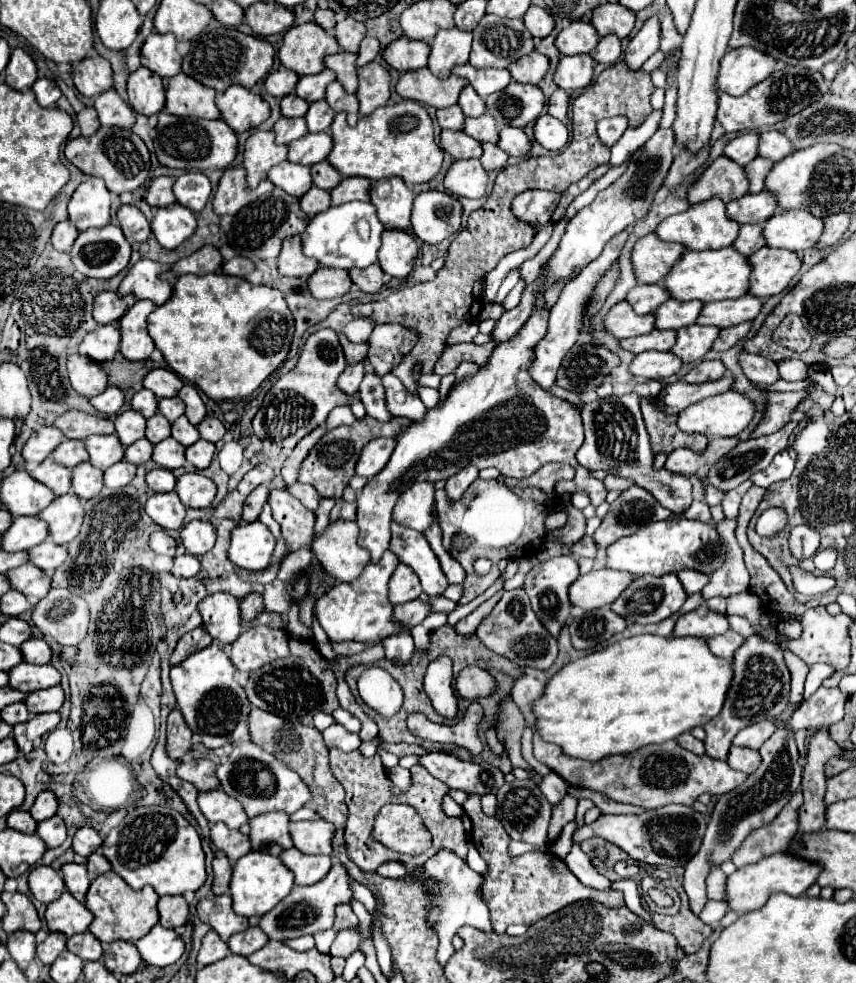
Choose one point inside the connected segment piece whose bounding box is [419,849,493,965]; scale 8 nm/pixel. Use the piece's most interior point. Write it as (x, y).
(455, 891)

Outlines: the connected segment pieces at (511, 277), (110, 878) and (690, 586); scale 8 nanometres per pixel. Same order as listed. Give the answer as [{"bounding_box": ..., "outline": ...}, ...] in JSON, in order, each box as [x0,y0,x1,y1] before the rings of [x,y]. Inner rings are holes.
[{"bounding_box":[493,268,520,303],"outline":[[[516,268],[512,270],[504,279],[493,302],[503,303],[506,296],[515,287],[515,285],[519,282],[519,280],[520,280],[519,268]]]},{"bounding_box":[85,871,159,943],"outline":[[[115,871],[99,875],[91,881],[87,891],[87,901],[85,901],[85,907],[95,915],[93,923],[89,925],[89,931],[101,943],[111,943],[115,939],[135,943],[141,937],[145,937],[151,931],[151,927],[157,925],[159,921],[157,899],[159,895],[155,893],[155,889],[151,889],[151,885],[145,885],[139,891],[133,891],[121,877],[117,877]]]},{"bounding_box":[677,569,709,595],"outline":[[[687,569],[687,571],[681,571],[677,573],[679,581],[683,583],[685,591],[691,595],[691,593],[699,593],[707,583],[709,583],[709,577],[705,573],[697,573],[693,569]]]}]

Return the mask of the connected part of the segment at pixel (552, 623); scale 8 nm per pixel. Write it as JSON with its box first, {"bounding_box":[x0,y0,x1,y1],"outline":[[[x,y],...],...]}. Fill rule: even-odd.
{"bounding_box":[523,555,579,637],"outline":[[[557,555],[557,557],[551,557],[547,561],[541,561],[525,577],[523,589],[529,595],[537,617],[543,621],[543,625],[547,625],[547,629],[553,637],[557,637],[561,627],[565,627],[565,623],[569,621],[571,603],[567,597],[567,589],[577,577],[579,577],[579,565],[573,559],[573,555]]]}

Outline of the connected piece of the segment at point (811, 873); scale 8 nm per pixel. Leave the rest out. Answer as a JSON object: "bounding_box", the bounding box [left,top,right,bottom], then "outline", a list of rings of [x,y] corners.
{"bounding_box":[725,853,819,915],"outline":[[[777,853],[777,855],[765,857],[763,861],[759,861],[755,865],[745,865],[745,867],[737,869],[733,875],[729,875],[727,887],[725,887],[725,901],[727,901],[731,911],[745,915],[749,911],[761,909],[767,903],[769,895],[773,895],[777,891],[783,891],[791,897],[803,895],[815,883],[817,873],[819,873],[819,865],[815,867],[809,861],[791,857],[787,853]]]}

